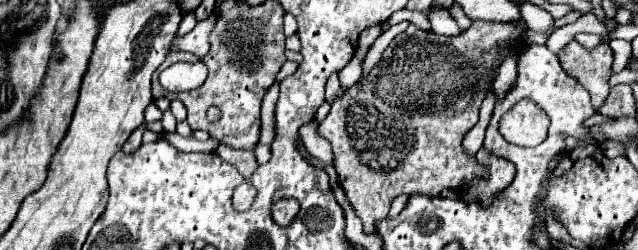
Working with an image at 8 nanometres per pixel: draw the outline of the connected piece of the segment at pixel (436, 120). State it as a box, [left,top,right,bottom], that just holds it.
[320,21,526,233]

